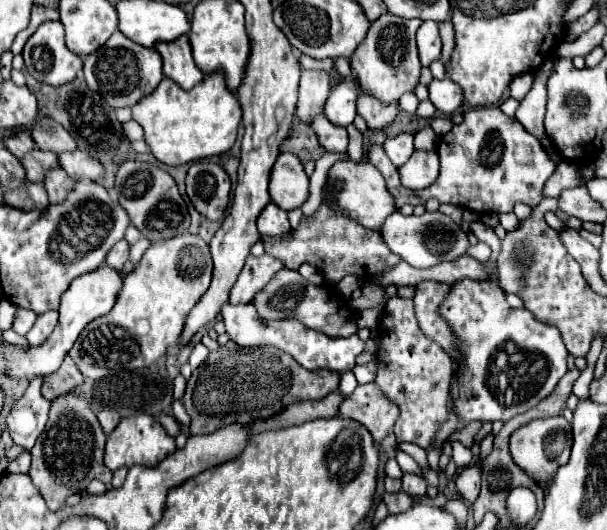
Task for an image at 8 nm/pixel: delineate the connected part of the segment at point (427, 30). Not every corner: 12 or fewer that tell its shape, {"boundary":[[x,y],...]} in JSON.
{"boundary":[[436,21],[418,29],[420,61],[428,67],[440,59],[442,43]]}

